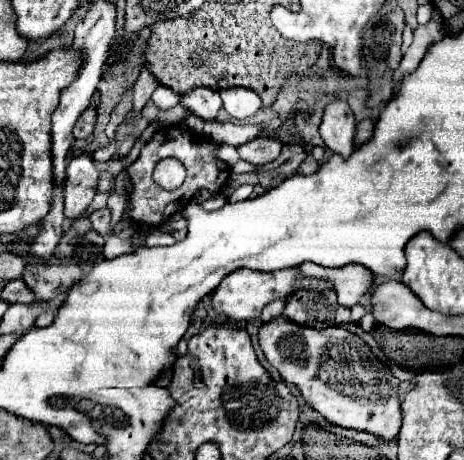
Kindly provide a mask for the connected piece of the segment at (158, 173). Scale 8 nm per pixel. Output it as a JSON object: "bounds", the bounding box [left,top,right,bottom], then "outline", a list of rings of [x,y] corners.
{"bounds":[153,158,186,190],"outline":[[[166,158],[159,161],[153,172],[154,181],[165,190],[178,188],[184,182],[186,170],[175,158]]]}

